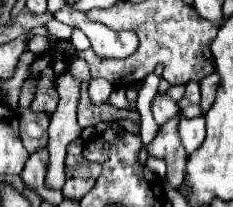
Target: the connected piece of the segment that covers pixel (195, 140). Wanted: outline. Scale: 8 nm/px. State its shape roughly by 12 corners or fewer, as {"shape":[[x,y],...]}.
{"shape":[[182,118],[180,138],[186,152],[204,142],[204,118]]}

